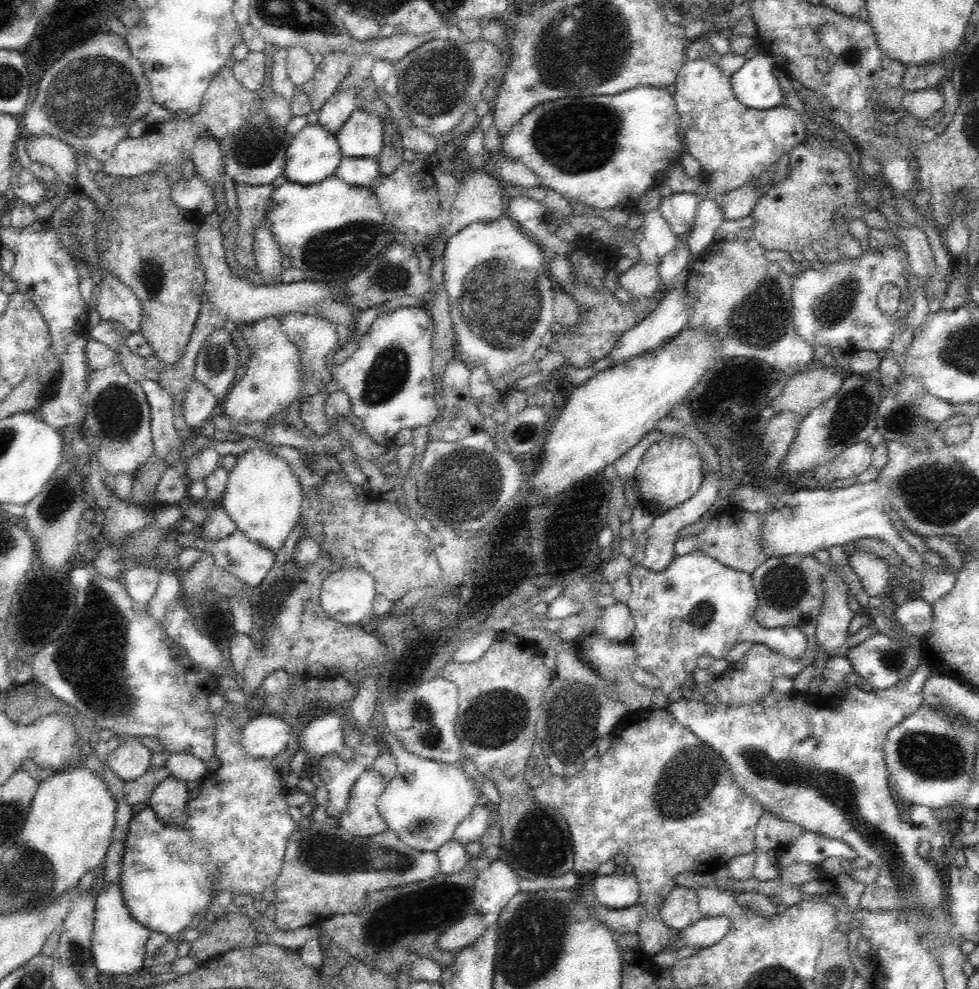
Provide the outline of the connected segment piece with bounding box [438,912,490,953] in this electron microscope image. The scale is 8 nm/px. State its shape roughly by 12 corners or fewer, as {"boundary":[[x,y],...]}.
{"boundary":[[470,912],[438,938],[444,951],[456,953],[471,945],[490,923]]}

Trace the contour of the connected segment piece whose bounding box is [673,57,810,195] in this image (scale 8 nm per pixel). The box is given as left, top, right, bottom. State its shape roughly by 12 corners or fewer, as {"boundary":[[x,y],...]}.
{"boundary":[[710,57],[673,99],[700,178],[723,195],[808,140],[800,113],[744,106]]}

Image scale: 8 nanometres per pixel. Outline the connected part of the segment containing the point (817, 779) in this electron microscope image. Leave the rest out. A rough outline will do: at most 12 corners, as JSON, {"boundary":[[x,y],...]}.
{"boundary":[[792,689],[665,709],[764,811],[879,866],[858,908],[940,910],[884,740],[924,705]]}

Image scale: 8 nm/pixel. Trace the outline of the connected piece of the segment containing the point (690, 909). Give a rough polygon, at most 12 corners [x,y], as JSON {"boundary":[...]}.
{"boundary":[[676,885],[661,903],[664,924],[684,930],[702,917],[697,892]]}

